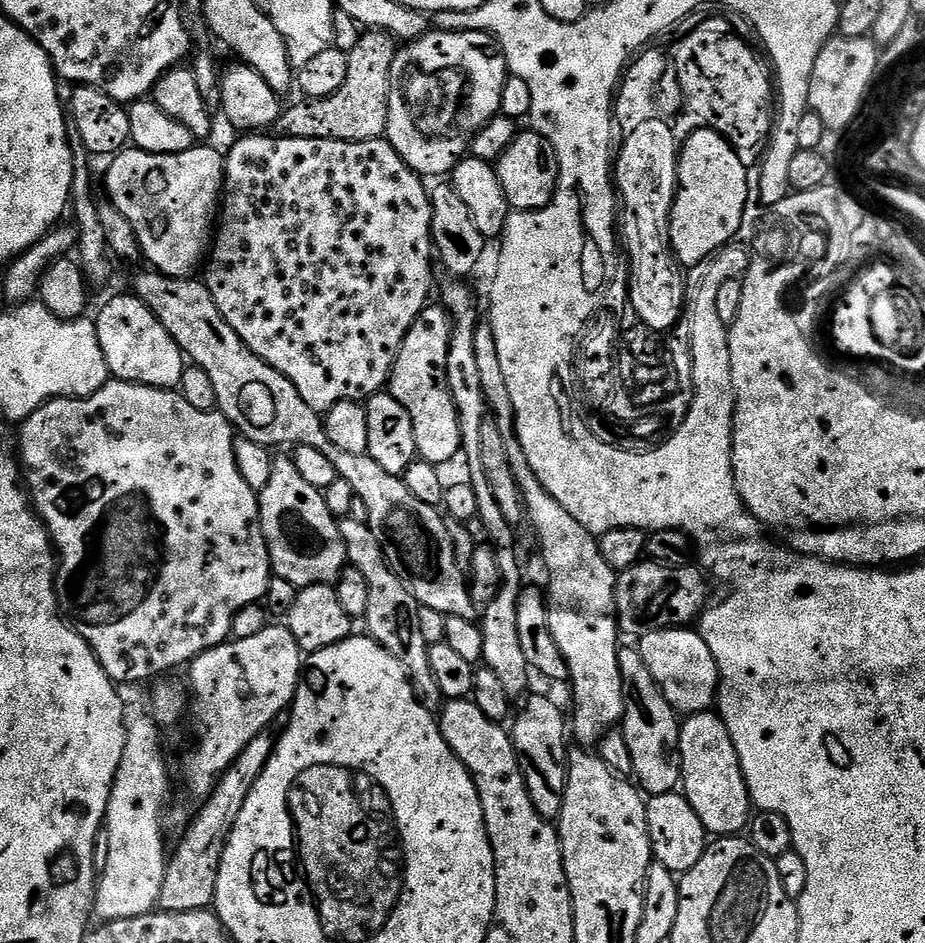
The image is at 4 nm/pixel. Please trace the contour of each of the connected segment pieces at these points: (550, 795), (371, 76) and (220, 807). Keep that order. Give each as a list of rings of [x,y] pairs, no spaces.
[[[531,696],[523,701],[524,709],[521,710],[516,725],[511,725],[510,735],[512,745],[520,756],[520,764],[524,767],[524,781],[528,787],[530,802],[534,802],[534,810],[538,810],[544,820],[555,821],[562,810],[564,792],[568,789],[570,728],[566,723],[566,716],[564,720],[563,710],[550,697]]]
[[[368,30],[361,35],[358,46],[348,53],[350,70],[342,90],[321,100],[305,99],[285,111],[274,128],[280,136],[310,138],[311,140],[348,140],[352,144],[367,145],[367,140],[376,140],[388,130],[388,107],[392,83],[390,70],[396,61],[398,44],[387,32]]]
[[[272,730],[259,732],[246,746],[246,750],[228,767],[217,781],[216,789],[207,797],[204,809],[192,820],[192,825],[184,832],[176,853],[171,853],[164,870],[162,894],[159,907],[166,912],[185,912],[208,908],[216,899],[216,879],[220,869],[220,855],[228,835],[232,833],[234,822],[238,822],[238,814],[242,814],[242,806],[246,806],[246,798],[250,790],[254,790],[254,782],[262,774],[266,762],[276,749],[277,733]]]

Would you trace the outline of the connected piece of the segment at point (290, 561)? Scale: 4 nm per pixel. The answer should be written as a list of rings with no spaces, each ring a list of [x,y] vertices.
[[[277,455],[272,462],[272,473],[270,474],[270,482],[266,482],[266,486],[258,494],[260,501],[260,529],[264,531],[264,545],[268,548],[268,557],[272,563],[272,570],[275,575],[280,576],[286,582],[290,582],[297,590],[310,586],[311,584],[332,584],[340,579],[341,572],[346,567],[348,555],[344,546],[344,539],[340,537],[340,526],[337,517],[330,514],[330,510],[326,506],[326,498],[323,491],[314,486],[310,486],[310,482],[306,482],[306,478],[302,478],[302,474],[298,474],[298,466],[295,459]]]

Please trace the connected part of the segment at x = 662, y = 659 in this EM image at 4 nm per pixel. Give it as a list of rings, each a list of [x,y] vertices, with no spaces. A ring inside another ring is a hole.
[[[685,626],[645,632],[639,637],[638,647],[642,662],[646,662],[646,670],[650,670],[666,702],[670,702],[670,706],[676,709],[677,713],[707,712],[717,703],[720,671],[716,669],[710,646],[706,646],[699,631]]]

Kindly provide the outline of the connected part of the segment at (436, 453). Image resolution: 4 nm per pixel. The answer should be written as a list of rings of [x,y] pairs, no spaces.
[[[442,306],[424,308],[398,350],[390,377],[390,395],[406,406],[406,414],[414,422],[417,457],[437,466],[445,466],[461,455],[458,414],[446,382],[446,354],[450,354],[451,337],[452,318],[448,311]]]

